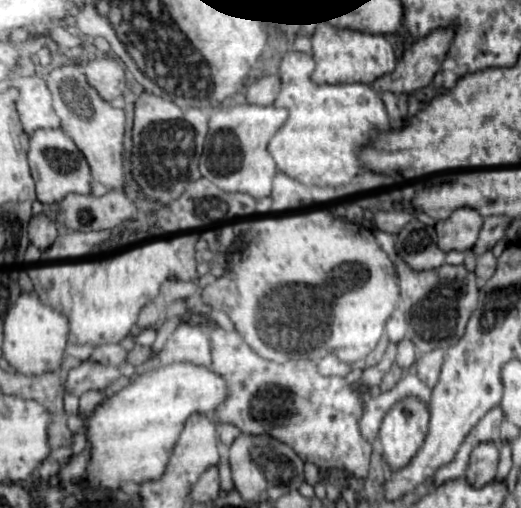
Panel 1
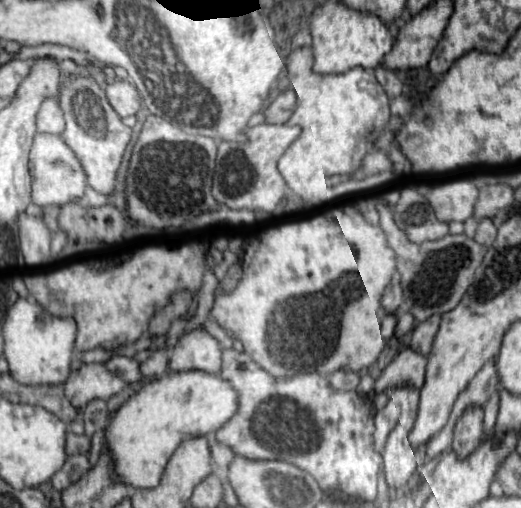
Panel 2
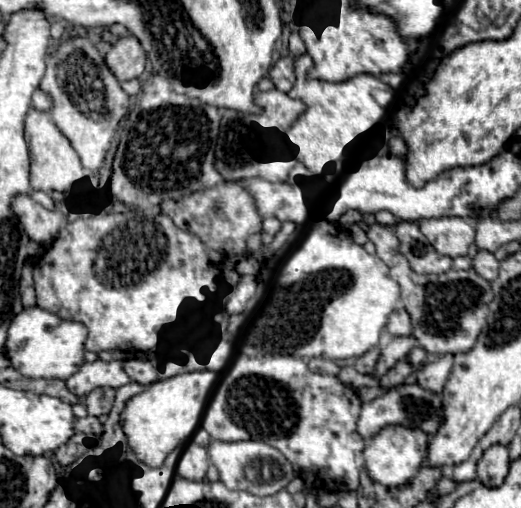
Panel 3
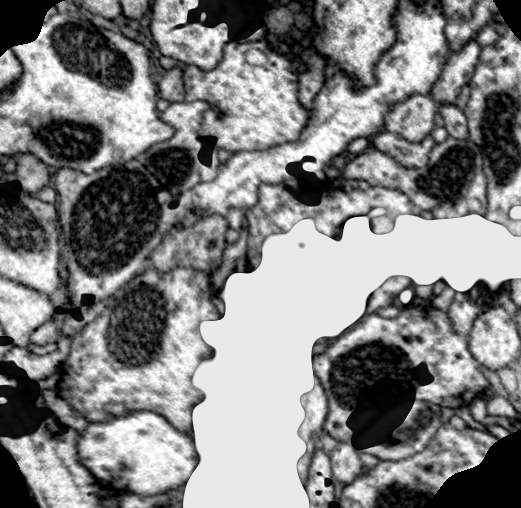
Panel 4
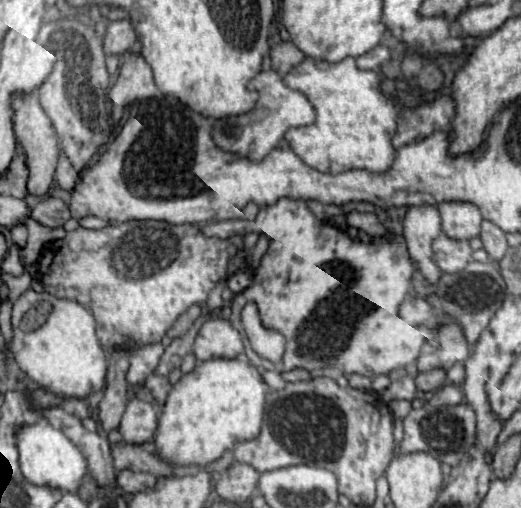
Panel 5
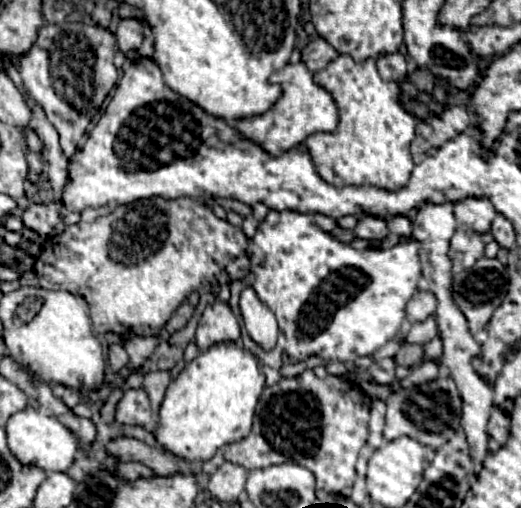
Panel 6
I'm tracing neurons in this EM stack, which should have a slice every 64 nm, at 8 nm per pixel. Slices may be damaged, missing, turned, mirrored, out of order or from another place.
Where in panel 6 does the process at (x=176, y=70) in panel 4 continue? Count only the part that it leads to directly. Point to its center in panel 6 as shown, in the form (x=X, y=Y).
(x=318, y=54)

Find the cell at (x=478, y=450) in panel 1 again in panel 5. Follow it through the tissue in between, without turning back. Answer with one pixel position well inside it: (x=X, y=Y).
(x=506, y=456)

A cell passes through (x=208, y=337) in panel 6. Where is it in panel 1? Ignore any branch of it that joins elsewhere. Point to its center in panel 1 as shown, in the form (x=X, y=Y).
(x=189, y=343)

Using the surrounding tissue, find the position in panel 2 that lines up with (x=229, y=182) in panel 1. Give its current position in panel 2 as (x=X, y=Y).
(x=236, y=202)

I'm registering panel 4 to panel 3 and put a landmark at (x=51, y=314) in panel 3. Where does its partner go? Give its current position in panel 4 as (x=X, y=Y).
(x=117, y=424)

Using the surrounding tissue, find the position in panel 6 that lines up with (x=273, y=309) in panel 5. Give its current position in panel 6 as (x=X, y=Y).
(x=265, y=297)

